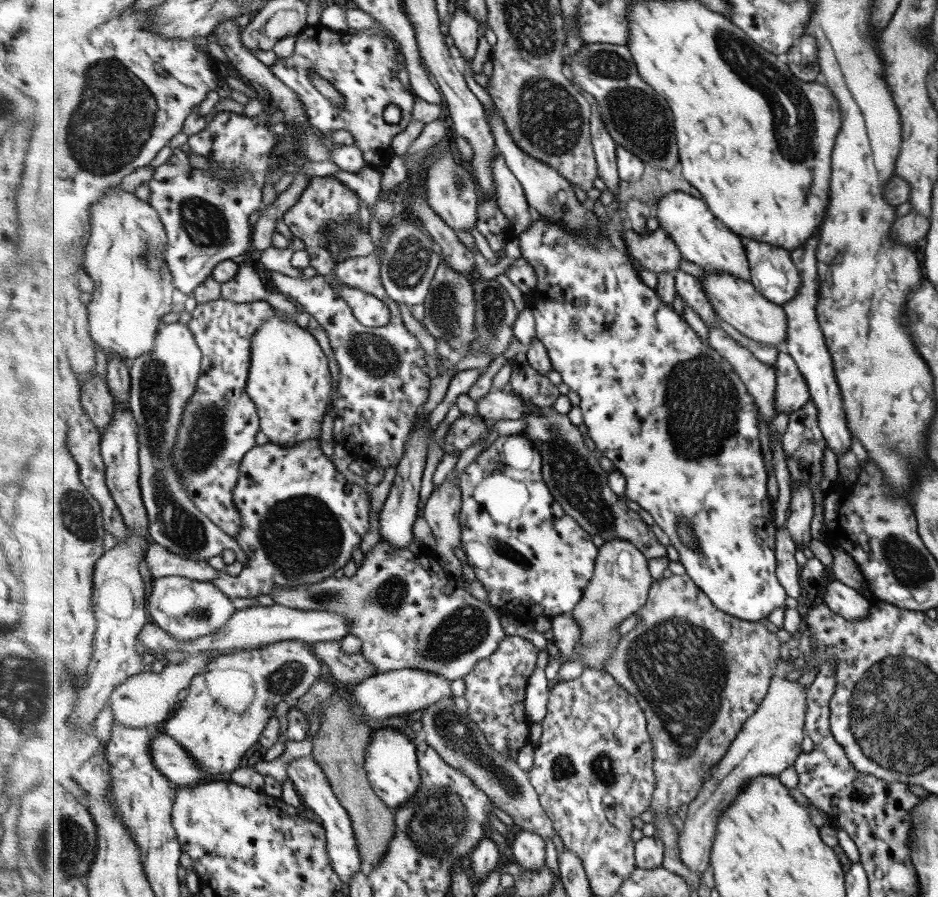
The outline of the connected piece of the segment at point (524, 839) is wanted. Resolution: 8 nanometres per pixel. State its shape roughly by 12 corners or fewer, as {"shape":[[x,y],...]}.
{"shape":[[519,831],[512,856],[524,868],[542,868],[547,856],[545,839]]}

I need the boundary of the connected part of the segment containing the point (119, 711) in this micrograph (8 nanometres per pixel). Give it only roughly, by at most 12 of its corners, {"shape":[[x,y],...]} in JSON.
{"shape":[[212,650],[130,676],[111,695],[113,723],[163,725]]}

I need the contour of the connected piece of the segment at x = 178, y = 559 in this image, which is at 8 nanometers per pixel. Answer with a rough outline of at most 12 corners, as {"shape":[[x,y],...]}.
{"shape":[[153,540],[145,560],[156,579],[184,576],[211,582],[209,562],[185,558]]}

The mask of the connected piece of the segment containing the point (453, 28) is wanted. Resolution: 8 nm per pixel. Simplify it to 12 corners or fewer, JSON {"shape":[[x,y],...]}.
{"shape":[[455,9],[448,34],[463,59],[475,58],[480,22],[467,9]]}

